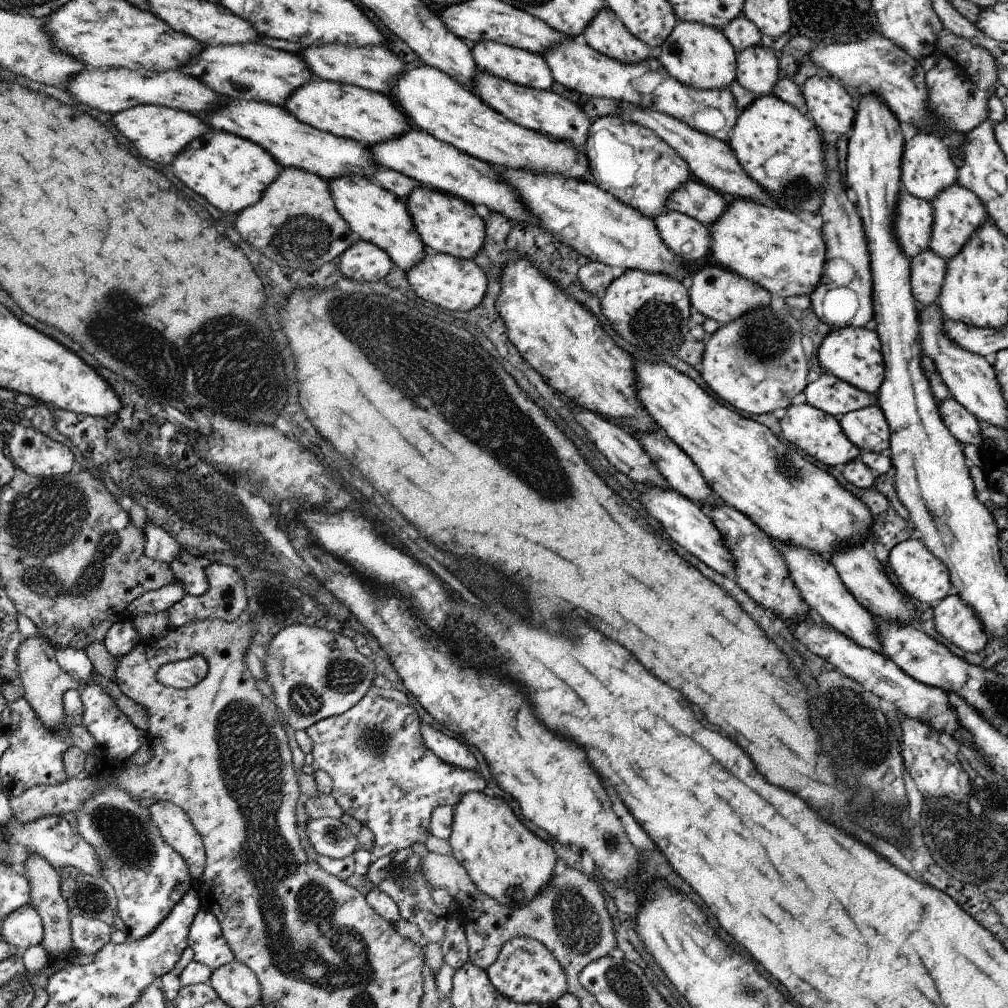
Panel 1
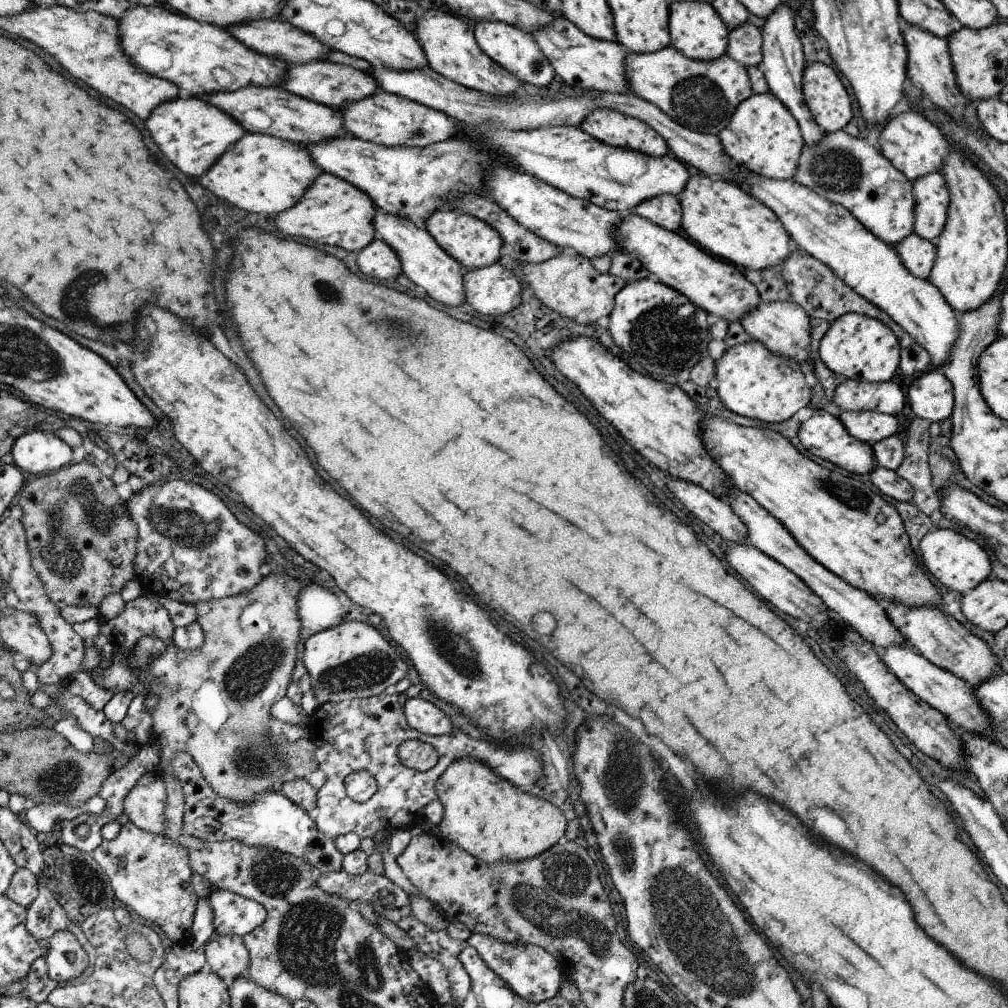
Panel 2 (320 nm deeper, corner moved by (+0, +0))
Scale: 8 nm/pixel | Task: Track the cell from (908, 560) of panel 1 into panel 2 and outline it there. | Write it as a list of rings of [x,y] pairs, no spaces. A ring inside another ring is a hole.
[[[934,529],[927,532],[920,541],[920,556],[926,570],[950,590],[964,595],[976,588],[991,575],[992,563],[987,550],[974,540],[951,529]]]

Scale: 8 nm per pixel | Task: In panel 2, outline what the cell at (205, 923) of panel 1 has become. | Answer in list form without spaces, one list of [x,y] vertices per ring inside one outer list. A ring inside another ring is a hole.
[[[213,889],[209,903],[213,912],[214,936],[243,937],[264,924],[267,917],[263,904],[229,890]]]

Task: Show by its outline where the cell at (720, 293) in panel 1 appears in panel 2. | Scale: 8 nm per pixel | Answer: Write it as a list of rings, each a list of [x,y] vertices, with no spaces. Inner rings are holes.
[[[792,300],[770,302],[765,304],[761,302],[759,306],[748,313],[742,320],[741,325],[744,330],[750,334],[756,341],[760,341],[764,346],[774,354],[794,359],[804,370],[812,371],[811,366],[806,363],[811,359],[809,346],[811,343],[811,326],[807,312]]]

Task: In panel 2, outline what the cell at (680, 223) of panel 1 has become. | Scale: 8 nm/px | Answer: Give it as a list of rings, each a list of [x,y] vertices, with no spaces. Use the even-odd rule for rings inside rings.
[[[659,194],[646,199],[635,206],[633,212],[662,228],[671,231],[680,228],[680,221],[682,220],[681,204],[673,194]]]

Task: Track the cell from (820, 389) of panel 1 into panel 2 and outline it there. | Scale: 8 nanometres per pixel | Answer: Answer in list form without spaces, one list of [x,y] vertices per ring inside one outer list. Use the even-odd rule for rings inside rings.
[[[846,378],[835,388],[832,402],[841,412],[876,411],[893,417],[908,404],[906,394],[892,380],[871,383]]]

